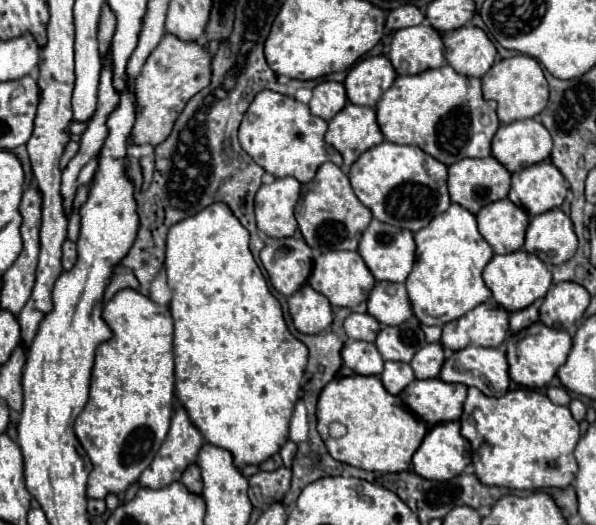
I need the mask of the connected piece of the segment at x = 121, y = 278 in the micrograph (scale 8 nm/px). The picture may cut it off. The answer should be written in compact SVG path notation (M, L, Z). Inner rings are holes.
M127 271L127 273L113 273L113 275L111 275L111 279L109 279L109 285L105 287L103 299L105 299L105 301L109 301L117 291L127 289L127 287L137 289L137 287L139 287L139 285L137 285L137 277L135 277L131 271Z

